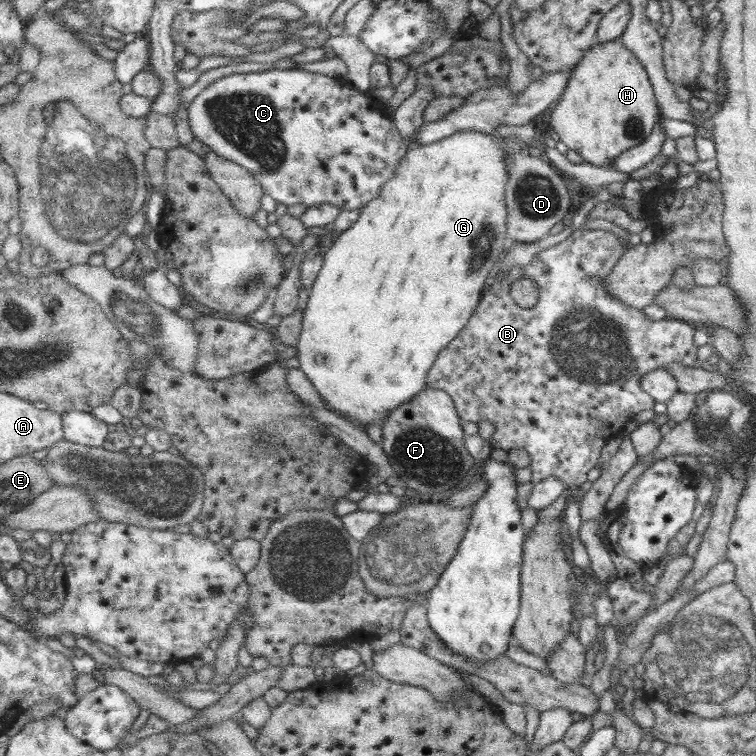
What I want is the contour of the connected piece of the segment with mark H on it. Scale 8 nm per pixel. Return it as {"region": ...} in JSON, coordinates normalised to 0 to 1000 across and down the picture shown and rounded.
{"region":[[[807,53],[787,56],[770,70],[737,138],[726,148],[725,164],[738,185],[763,201],[771,214],[806,221],[820,201],[851,188],[873,159],[853,91],[829,62]]]}

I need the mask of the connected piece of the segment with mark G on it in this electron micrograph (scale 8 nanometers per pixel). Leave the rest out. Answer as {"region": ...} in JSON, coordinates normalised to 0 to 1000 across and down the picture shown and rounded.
{"region":[[[622,172],[604,175],[573,192],[544,194],[525,221],[519,238],[505,249],[503,259],[479,276],[478,288],[472,290],[467,299],[456,307],[448,307],[442,316],[439,327],[430,335],[429,352],[421,362],[421,370],[409,386],[401,435],[392,460],[397,488],[417,509],[431,537],[444,542],[447,550],[459,552],[467,561],[478,560],[488,563],[499,560],[504,563],[517,542],[540,534],[566,511],[569,489],[578,480],[583,464],[597,456],[599,447],[615,431],[618,421],[628,411],[644,360],[655,349],[660,333],[665,331],[665,317],[672,317],[669,312],[672,276],[667,267],[667,246],[672,239],[671,210],[669,201],[661,196],[660,180],[644,180]]]}

